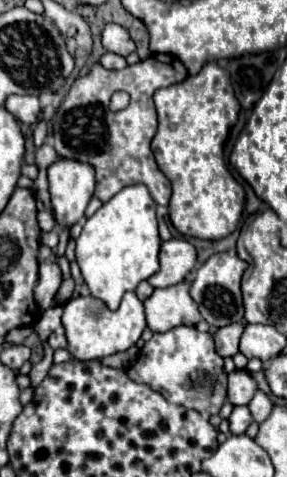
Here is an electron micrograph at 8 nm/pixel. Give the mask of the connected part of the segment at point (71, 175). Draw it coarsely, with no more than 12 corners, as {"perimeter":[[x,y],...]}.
{"perimeter":[[77,160],[49,166],[53,218],[71,228],[85,216],[95,170]]}

